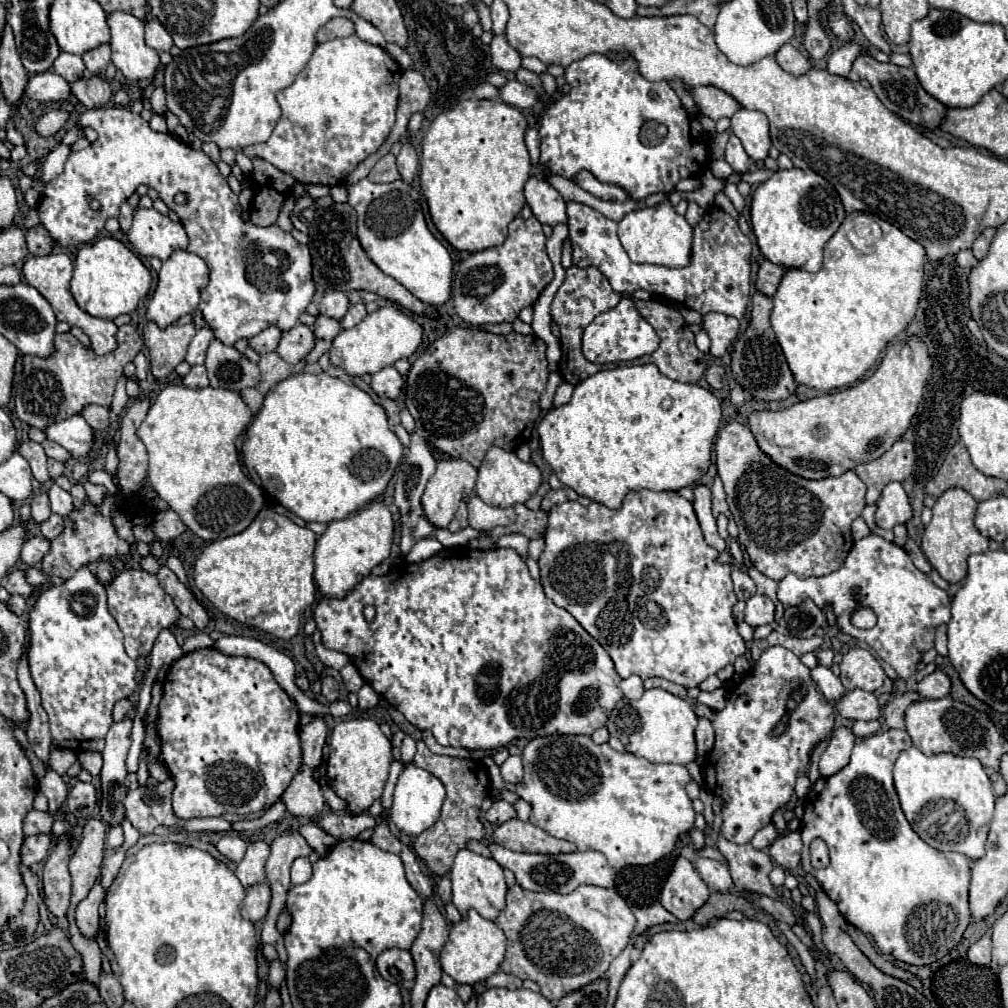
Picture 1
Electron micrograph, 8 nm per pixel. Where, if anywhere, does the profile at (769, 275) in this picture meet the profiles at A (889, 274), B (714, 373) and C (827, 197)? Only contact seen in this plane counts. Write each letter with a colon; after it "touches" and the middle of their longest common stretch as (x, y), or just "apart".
A: touches (779, 283)
B: apart
C: touches (775, 264)

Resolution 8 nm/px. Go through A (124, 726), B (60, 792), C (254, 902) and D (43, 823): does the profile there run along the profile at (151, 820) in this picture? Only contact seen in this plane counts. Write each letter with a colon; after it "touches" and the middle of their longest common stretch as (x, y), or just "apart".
A: touches (123, 804)
B: apart
C: apart
D: apart

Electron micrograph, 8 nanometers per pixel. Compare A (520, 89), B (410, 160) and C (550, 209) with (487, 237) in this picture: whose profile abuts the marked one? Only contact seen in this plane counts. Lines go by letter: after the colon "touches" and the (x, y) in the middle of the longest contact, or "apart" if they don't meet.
A: touches (511, 105)
B: touches (418, 161)
C: touches (523, 187)

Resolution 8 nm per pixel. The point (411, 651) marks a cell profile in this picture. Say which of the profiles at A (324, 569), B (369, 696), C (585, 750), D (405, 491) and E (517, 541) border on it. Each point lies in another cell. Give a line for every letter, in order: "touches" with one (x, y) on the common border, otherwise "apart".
A: touches (346, 592)
B: touches (373, 689)
C: touches (558, 734)
D: touches (454, 546)
E: touches (512, 548)

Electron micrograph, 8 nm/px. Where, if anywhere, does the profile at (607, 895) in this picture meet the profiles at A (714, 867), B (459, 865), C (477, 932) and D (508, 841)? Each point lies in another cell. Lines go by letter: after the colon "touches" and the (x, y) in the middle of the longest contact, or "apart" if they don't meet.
A: apart
B: touches (504, 906)
C: touches (506, 942)
D: apart

